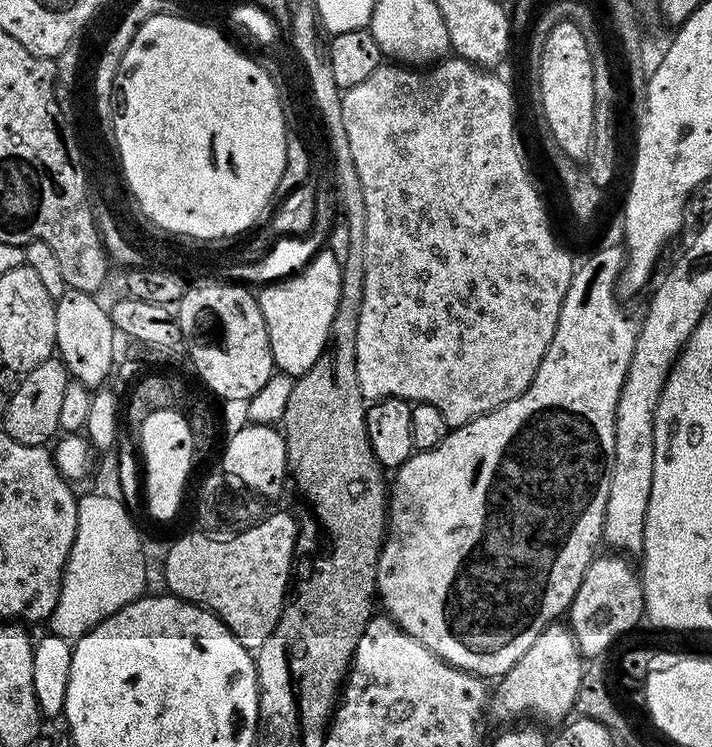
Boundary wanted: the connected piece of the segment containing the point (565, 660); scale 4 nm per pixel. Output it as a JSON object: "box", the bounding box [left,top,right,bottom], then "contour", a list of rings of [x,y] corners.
{"box":[487,623,585,725],"contour":[[[567,623],[548,624],[546,630],[534,638],[534,646],[530,646],[514,666],[510,666],[506,675],[499,677],[497,684],[500,685],[491,689],[487,711],[496,720],[520,722],[523,716],[533,716],[541,720],[536,721],[541,725],[559,725],[573,715],[585,667],[585,657],[580,655],[580,648]]]}

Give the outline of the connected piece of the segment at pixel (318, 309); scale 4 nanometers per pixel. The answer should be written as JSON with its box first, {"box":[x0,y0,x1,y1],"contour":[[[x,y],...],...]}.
{"box":[258,246,342,377],"contour":[[[326,246],[321,247],[295,274],[279,281],[275,286],[268,286],[264,293],[259,293],[258,299],[262,318],[266,322],[266,330],[270,338],[270,350],[272,351],[273,365],[283,375],[298,377],[306,374],[314,362],[322,354],[322,350],[328,345],[330,326],[334,322],[334,310],[338,310],[338,294],[342,286],[342,274],[340,273],[341,260],[334,258],[334,254]]]}

